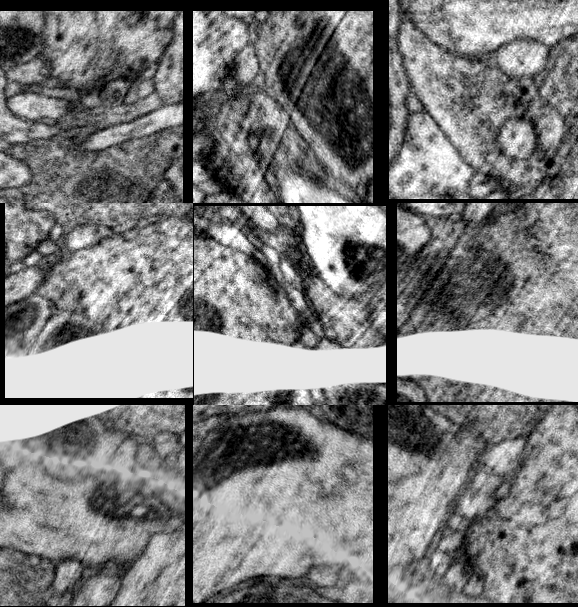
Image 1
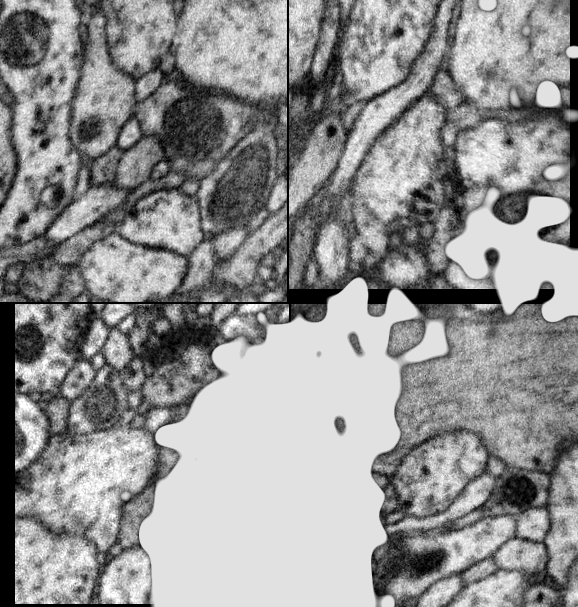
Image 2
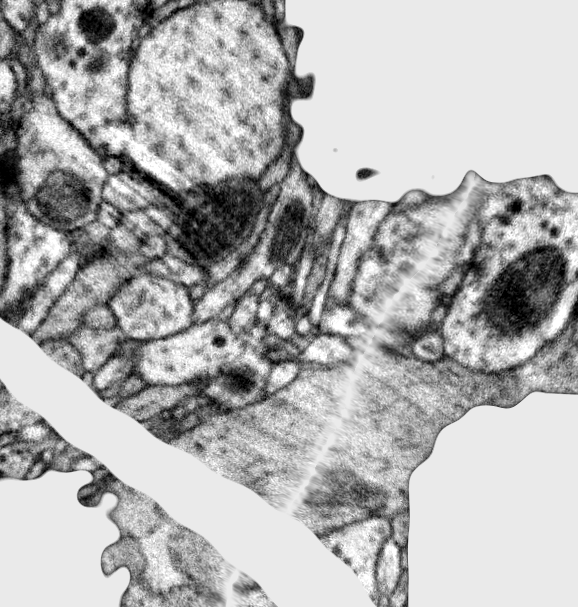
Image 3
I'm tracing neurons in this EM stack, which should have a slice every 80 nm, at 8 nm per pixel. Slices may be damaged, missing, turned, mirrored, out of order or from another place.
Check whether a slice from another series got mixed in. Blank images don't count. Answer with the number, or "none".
1

